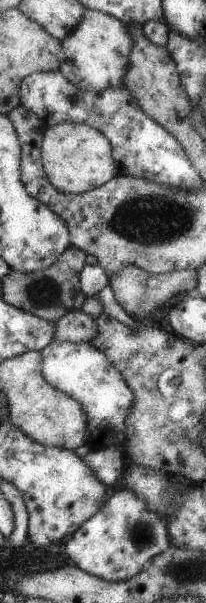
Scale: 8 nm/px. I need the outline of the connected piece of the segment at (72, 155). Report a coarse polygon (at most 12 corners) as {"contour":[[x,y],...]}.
{"contour":[[82,123],[43,129],[40,162],[61,193],[114,176],[107,138]]}

